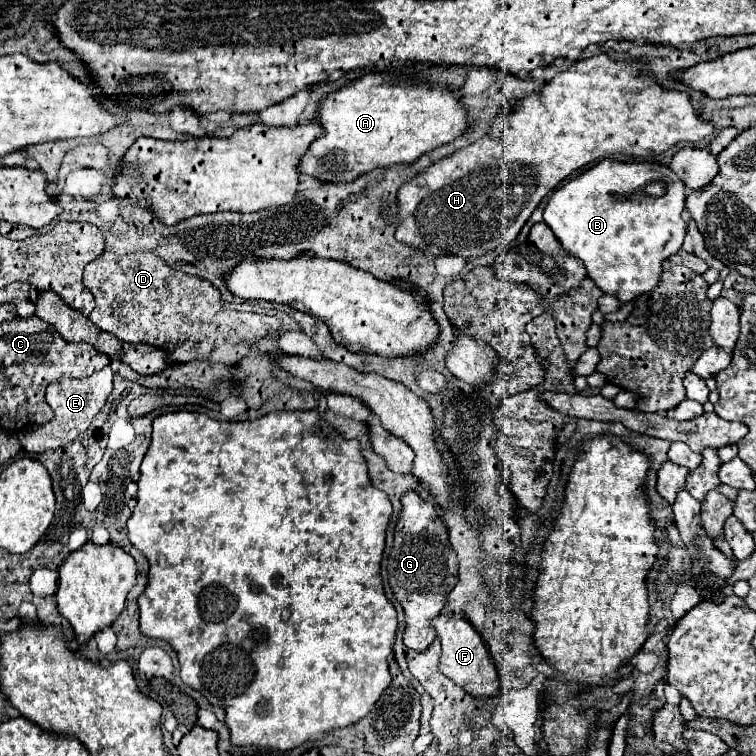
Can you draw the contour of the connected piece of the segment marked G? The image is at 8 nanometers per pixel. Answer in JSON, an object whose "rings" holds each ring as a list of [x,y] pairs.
{"rings":[[[407,492],[401,498],[401,502],[403,502],[403,512],[395,526],[395,540],[393,540],[389,558],[387,558],[387,578],[389,578],[391,592],[395,594],[395,598],[399,600],[399,604],[403,606],[403,610],[407,614],[403,644],[411,650],[425,652],[429,648],[429,644],[435,640],[435,630],[431,626],[431,618],[435,618],[437,614],[443,612],[445,600],[447,600],[449,592],[453,590],[453,584],[457,584],[457,556],[455,556],[453,548],[449,548],[447,528],[431,502],[425,502],[417,492]]]}

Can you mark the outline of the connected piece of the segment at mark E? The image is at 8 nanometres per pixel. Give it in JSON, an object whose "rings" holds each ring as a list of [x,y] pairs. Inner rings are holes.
{"rings":[[[105,366],[103,370],[91,374],[89,378],[77,378],[77,380],[57,380],[49,384],[47,390],[47,404],[53,408],[55,416],[51,422],[41,426],[33,426],[29,432],[21,432],[19,440],[21,446],[27,452],[45,452],[49,448],[59,448],[65,446],[67,442],[75,440],[81,432],[85,432],[95,418],[95,414],[103,408],[107,396],[113,390],[113,370],[111,366]]]}

